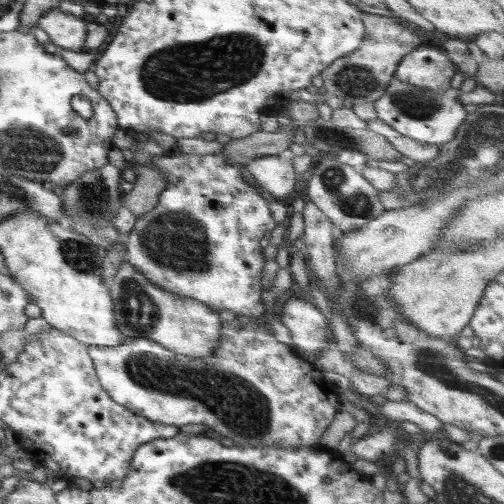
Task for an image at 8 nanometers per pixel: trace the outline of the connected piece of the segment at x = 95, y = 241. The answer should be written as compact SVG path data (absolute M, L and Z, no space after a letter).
M108 162L96 170L82 174L74 182L66 184L64 190L59 192L62 201L64 201L63 223L88 238L93 245L104 248L106 252L112 249L114 243L127 242L127 236L118 233L112 224L114 213L123 203L123 196L120 195L121 174L120 168Z

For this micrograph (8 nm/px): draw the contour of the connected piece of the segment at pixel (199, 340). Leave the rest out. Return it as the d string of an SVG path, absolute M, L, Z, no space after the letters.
M126 259L111 278L109 289L114 323L125 338L147 338L179 355L206 358L216 352L223 320L209 306L164 292L164 287L154 286Z

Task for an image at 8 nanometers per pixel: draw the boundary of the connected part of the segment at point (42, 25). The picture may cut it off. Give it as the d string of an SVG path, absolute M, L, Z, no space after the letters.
M58 7L44 13L37 27L44 30L49 42L53 42L58 48L74 52L85 49L87 24L84 19L62 12Z

